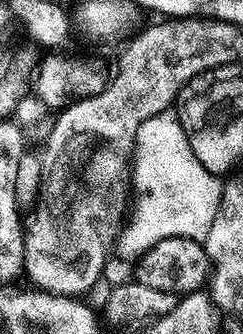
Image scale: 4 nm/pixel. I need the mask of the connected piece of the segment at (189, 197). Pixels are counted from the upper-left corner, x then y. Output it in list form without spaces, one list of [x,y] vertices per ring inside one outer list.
[[[175,112],[159,113],[157,117],[140,122],[130,173],[134,178],[135,192],[137,189],[144,198],[141,199],[140,206],[136,210],[135,208],[131,210],[130,220],[121,228],[118,253],[120,249],[122,256],[134,259],[147,252],[159,240],[170,239],[174,236],[182,236],[203,243],[210,231],[210,223],[214,223],[214,215],[220,206],[222,181],[217,174],[206,171],[206,167],[198,163],[194,151],[190,151],[190,143],[182,131],[180,120],[177,119]]]

